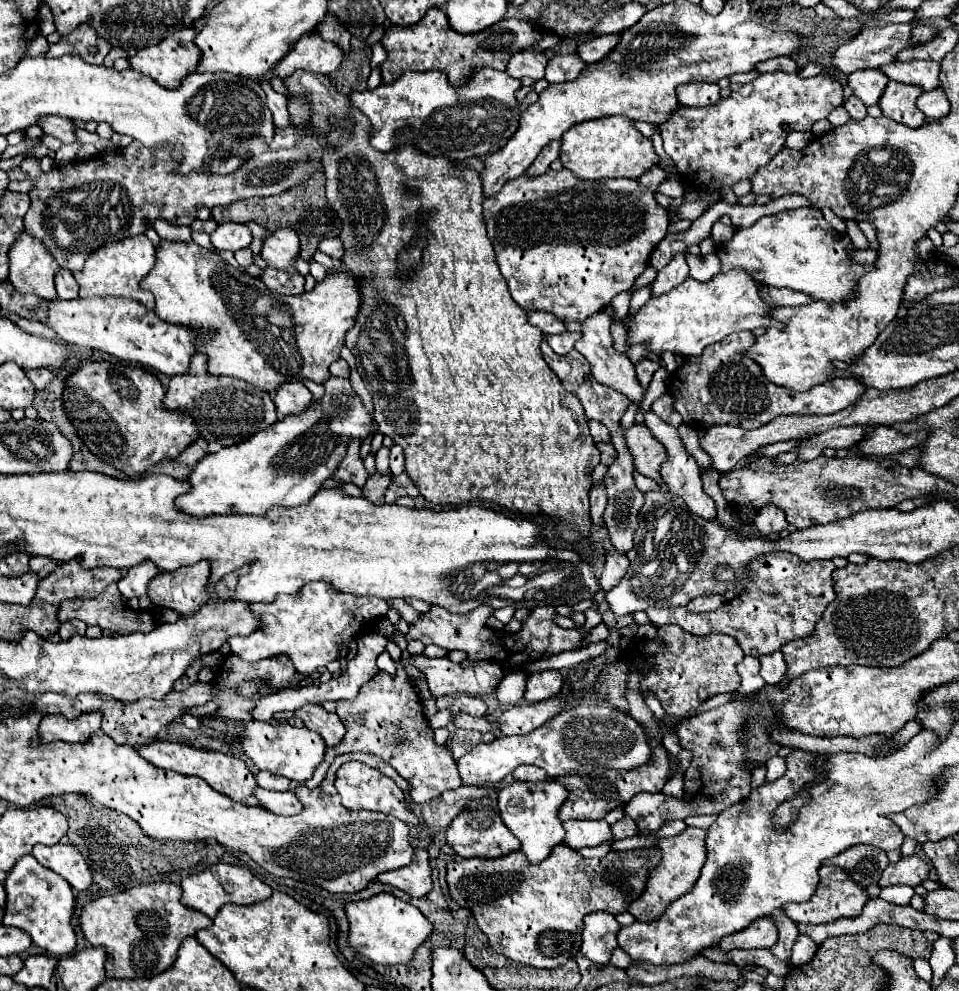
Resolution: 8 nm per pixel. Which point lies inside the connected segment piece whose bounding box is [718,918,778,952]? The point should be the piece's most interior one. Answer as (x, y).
(762, 934)

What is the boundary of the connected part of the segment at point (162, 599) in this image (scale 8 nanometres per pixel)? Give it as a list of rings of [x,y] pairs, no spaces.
[[[200,560],[192,566],[182,566],[172,574],[160,574],[150,582],[148,596],[154,604],[166,606],[180,616],[192,616],[208,600],[204,586],[210,580],[210,570],[212,566],[206,560]]]

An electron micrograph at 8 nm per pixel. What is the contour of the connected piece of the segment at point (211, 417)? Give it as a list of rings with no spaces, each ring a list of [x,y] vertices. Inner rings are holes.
[[[204,354],[192,356],[190,368],[186,374],[172,376],[168,390],[166,390],[164,406],[168,410],[186,412],[194,420],[198,434],[204,440],[218,442],[222,446],[240,444],[240,442],[252,438],[256,432],[266,430],[268,426],[272,426],[278,420],[276,406],[266,392],[262,392],[238,378],[208,374]]]

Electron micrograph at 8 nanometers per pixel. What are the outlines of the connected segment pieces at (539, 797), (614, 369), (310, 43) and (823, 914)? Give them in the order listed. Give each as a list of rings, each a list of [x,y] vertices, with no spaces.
[[[512,782],[498,794],[500,818],[506,828],[520,840],[522,852],[532,864],[540,864],[548,858],[552,848],[562,842],[564,828],[558,820],[558,808],[566,800],[568,790],[558,782]]]
[[[604,312],[592,314],[592,316],[586,318],[584,322],[580,322],[580,330],[582,330],[582,338],[576,342],[574,348],[590,362],[590,366],[592,366],[592,376],[594,376],[600,384],[604,384],[604,386],[608,386],[608,388],[612,388],[612,390],[616,390],[616,392],[622,392],[630,402],[642,402],[646,390],[640,386],[640,380],[636,378],[634,364],[628,360],[628,356],[624,356],[624,354],[620,354],[620,352],[616,352],[616,350],[612,348],[610,318],[608,318],[608,314],[604,314]]]
[[[306,34],[278,62],[274,76],[286,78],[298,68],[320,72],[320,74],[332,74],[334,70],[338,70],[342,60],[344,60],[344,52],[336,48],[334,42],[320,40],[318,34]]]
[[[822,866],[820,882],[818,882],[818,888],[812,894],[812,898],[802,904],[786,904],[782,910],[786,912],[786,916],[790,920],[794,920],[798,924],[824,924],[824,922],[832,922],[838,918],[856,918],[862,912],[866,902],[868,902],[866,890],[860,888],[856,882],[852,882],[846,872],[842,872],[836,866]]]

